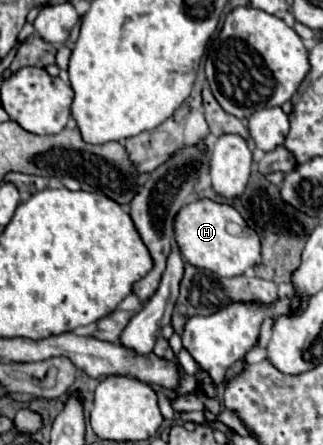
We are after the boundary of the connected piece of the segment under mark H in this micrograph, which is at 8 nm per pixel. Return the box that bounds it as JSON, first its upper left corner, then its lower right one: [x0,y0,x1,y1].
[176,198,260,276]

